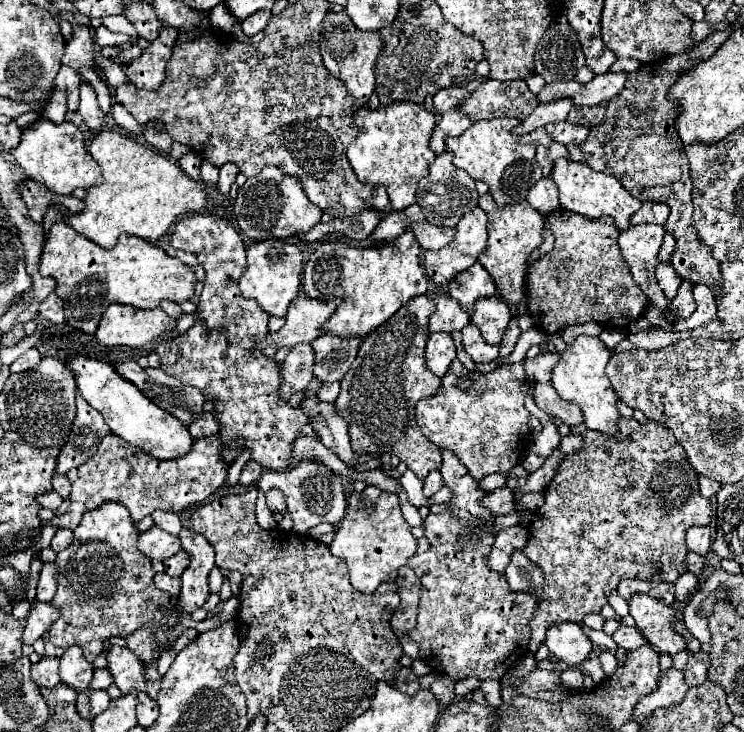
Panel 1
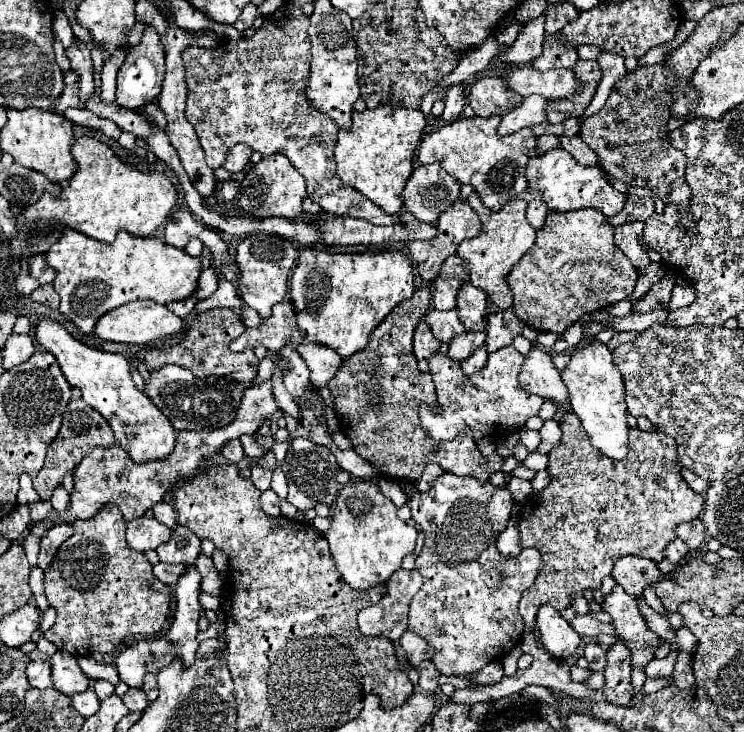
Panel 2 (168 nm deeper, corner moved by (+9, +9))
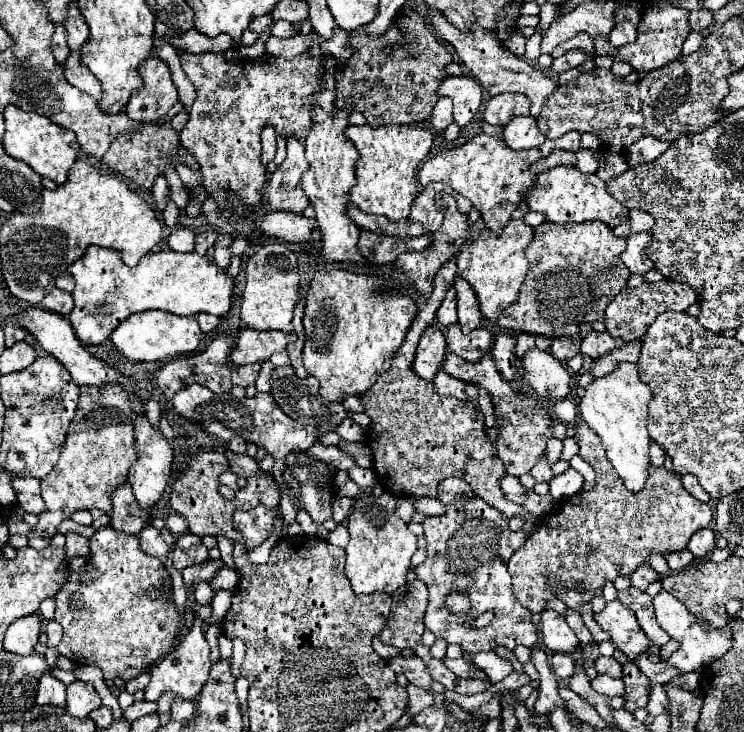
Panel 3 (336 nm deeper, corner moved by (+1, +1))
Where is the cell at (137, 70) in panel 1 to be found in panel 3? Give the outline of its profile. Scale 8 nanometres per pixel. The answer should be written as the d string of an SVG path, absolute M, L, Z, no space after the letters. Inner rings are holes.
M151 55L139 65L139 75L145 87L143 91L133 93L133 97L125 107L125 113L133 121L155 123L165 119L167 111L179 101L167 63Z

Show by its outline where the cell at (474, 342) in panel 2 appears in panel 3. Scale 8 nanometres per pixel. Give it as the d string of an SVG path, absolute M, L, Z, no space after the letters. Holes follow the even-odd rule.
M447 353L443 371L461 381L481 385L489 393L489 397L493 401L497 429L499 429L497 453L505 465L505 473L507 475L529 473L535 467L537 459L545 453L547 439L553 435L553 417L549 413L549 405L541 403L539 399L535 399L527 393L513 393L509 381L505 381L501 377L501 373L495 369L495 361L491 357L483 357L483 361L479 361L479 363L469 363L469 361L457 357L455 353Z

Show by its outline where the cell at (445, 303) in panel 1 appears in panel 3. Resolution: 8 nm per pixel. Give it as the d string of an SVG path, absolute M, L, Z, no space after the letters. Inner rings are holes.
M455 323L455 325L449 325L449 331L447 331L447 347L451 353L473 363L485 355L491 355L495 343L493 343L493 333L487 331L485 327L479 327L473 333L465 335L461 327Z

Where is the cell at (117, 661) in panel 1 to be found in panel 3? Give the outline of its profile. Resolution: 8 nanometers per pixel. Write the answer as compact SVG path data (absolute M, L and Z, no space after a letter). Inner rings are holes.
M195 619L195 625L191 627L189 635L185 635L185 639L151 671L151 683L145 687L145 699L147 701L159 701L159 697L165 691L171 691L183 699L193 699L201 693L207 677L209 677L209 645L203 637L203 623L199 619Z

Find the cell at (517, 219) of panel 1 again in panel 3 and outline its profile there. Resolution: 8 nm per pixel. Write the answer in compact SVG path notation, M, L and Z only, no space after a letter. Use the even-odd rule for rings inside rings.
M481 219L471 225L471 241L465 245L465 249L459 251L457 269L459 275L473 287L479 301L479 311L485 319L497 321L503 309L517 299L519 287L523 285L527 273L527 257L523 251L531 241L533 227L523 219L511 219L499 233L487 229Z

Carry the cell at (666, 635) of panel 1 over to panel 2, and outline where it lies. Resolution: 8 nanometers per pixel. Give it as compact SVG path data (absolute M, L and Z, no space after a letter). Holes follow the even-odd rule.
M615 585L615 589L605 595L603 611L607 611L613 617L613 625L617 629L617 637L623 639L631 651L631 661L635 667L645 667L657 651L657 647L663 643L657 633L653 633L649 627L645 627L645 617L639 611L637 599L621 585Z

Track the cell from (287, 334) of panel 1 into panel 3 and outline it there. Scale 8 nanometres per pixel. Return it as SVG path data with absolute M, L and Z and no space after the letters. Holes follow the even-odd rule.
M241 329L237 335L237 343L229 355L229 363L233 365L261 363L269 359L275 351L283 351L293 339L295 339L295 333Z

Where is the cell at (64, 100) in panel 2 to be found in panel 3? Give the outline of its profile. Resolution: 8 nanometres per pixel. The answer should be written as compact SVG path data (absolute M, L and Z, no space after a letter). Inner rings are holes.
M69 53L63 65L63 73L71 85L89 93L93 99L101 97L101 83L89 73L85 65L81 65L81 53Z

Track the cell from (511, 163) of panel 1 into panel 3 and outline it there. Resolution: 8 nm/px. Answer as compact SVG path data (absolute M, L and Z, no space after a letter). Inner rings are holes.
M481 133L475 135L465 145L443 149L435 157L427 159L419 171L419 181L423 187L435 181L453 187L459 195L467 197L475 209L479 209L485 225L491 231L501 231L509 223L513 209L521 201L525 201L527 191L533 187L535 181L533 165L537 163L539 157L541 157L539 149L513 151L501 139Z

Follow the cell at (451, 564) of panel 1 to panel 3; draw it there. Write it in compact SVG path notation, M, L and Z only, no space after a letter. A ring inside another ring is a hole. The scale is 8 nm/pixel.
M479 497L469 499L463 513L459 513L453 505L447 505L447 515L427 517L423 521L423 529L427 539L427 557L413 571L417 579L421 579L429 589L425 627L431 629L437 637L445 637L447 643L461 645L465 651L463 657L467 661L471 661L471 655L479 651L491 651L495 645L503 645L507 649L513 649L517 645L533 647L537 641L537 629L531 623L531 611L515 599L511 577L507 573L511 551L524 545L526 534L523 531L509 531L505 517ZM453 589L469 593L469 613L453 615L445 607L445 597ZM489 609L495 611L493 623L485 629L473 629L473 621L467 619L471 615L479 617Z

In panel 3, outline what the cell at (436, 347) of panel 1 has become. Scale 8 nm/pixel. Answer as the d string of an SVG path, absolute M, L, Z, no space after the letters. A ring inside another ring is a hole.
M427 327L421 333L421 339L419 339L419 345L415 351L413 371L421 379L431 381L437 375L445 355L447 355L447 343L445 343L443 333L437 327Z

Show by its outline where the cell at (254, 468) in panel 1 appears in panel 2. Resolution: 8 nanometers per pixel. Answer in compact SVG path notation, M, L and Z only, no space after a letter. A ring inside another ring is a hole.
M239 439L229 441L229 443L225 445L225 449L223 449L223 455L225 455L225 459L229 459L231 463L237 463L239 459L243 459L243 457L245 457L245 453L243 453L241 441L239 441Z

